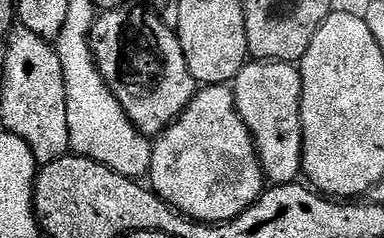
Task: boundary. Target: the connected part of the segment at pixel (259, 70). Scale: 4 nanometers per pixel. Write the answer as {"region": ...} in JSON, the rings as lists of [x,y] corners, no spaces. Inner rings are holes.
{"region":[[[249,61],[234,80],[234,93],[238,112],[256,145],[256,155],[260,158],[265,179],[273,186],[293,185],[304,168],[299,69],[290,62]]]}

